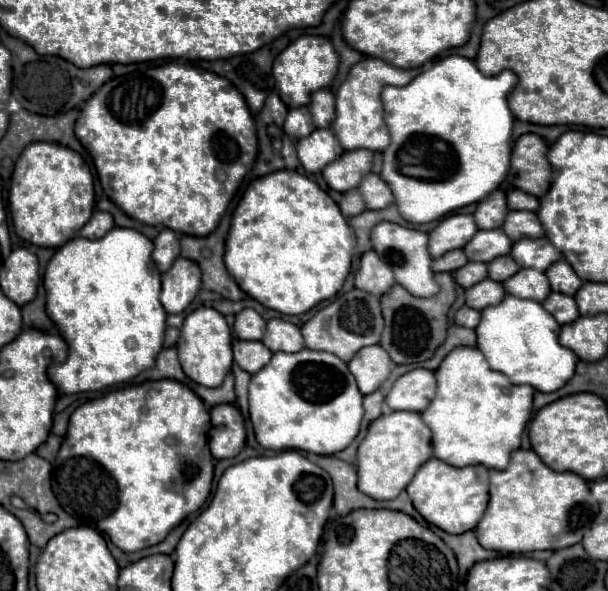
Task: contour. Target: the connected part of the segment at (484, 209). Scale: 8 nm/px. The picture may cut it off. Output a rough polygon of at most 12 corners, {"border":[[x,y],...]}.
{"border":[[497,189],[477,205],[479,229],[497,229],[507,213],[505,193]]}

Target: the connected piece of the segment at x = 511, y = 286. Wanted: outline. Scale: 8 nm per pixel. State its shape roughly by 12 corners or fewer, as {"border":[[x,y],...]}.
{"border":[[537,269],[517,271],[503,287],[509,295],[539,303],[551,293]]}

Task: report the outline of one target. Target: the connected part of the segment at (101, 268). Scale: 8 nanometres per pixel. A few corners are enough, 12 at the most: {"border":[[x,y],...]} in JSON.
{"border":[[113,227],[45,269],[67,395],[127,383],[165,339],[153,241]]}

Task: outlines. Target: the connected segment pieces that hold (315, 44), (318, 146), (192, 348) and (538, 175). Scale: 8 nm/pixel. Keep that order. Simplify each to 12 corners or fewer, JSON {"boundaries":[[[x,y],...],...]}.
{"boundaries":[[[299,37],[273,63],[281,101],[309,105],[337,75],[327,37]],[[331,129],[299,139],[307,173],[319,173],[341,149]],[[211,307],[191,311],[177,353],[183,371],[219,387],[233,365],[232,333]],[[515,141],[509,181],[535,197],[549,191],[547,143]]]}

